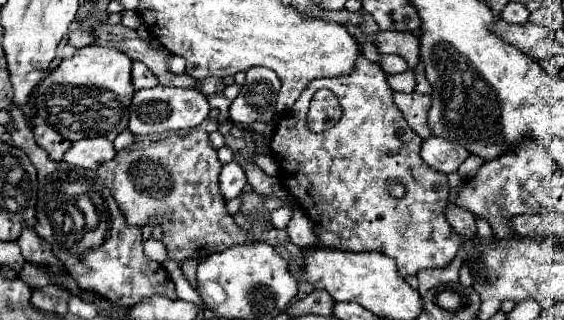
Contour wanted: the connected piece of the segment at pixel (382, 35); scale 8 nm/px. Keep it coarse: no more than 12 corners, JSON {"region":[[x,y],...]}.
{"region":[[378,31],[378,53],[398,53],[414,71],[420,41],[408,31]]}

